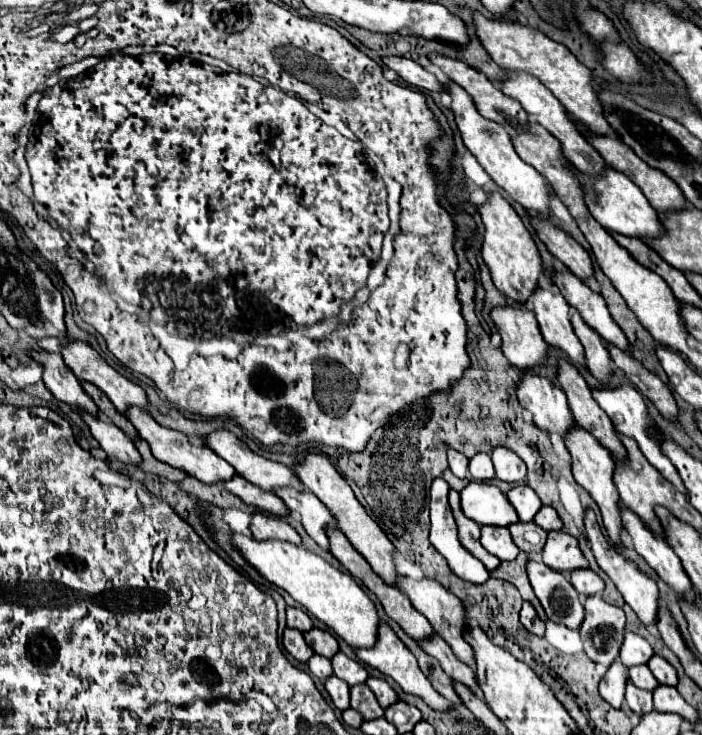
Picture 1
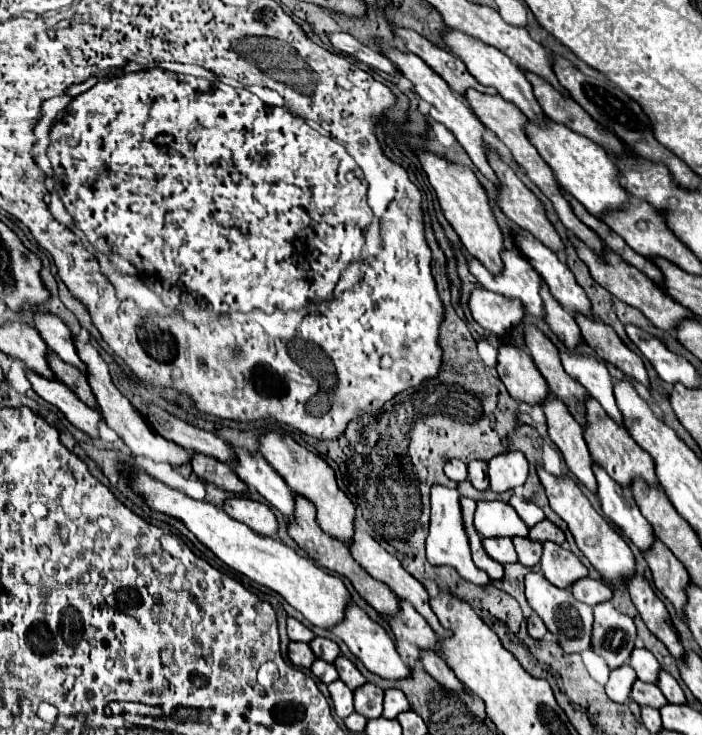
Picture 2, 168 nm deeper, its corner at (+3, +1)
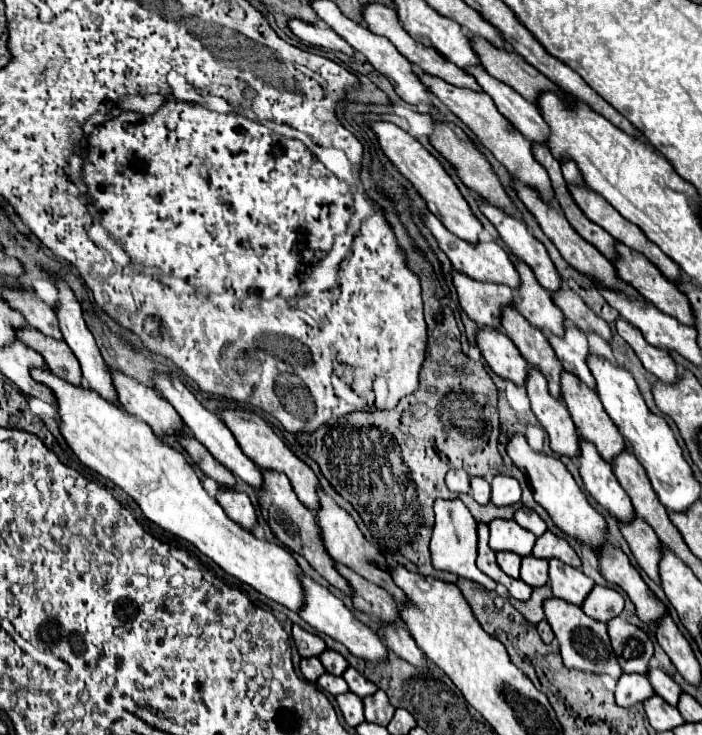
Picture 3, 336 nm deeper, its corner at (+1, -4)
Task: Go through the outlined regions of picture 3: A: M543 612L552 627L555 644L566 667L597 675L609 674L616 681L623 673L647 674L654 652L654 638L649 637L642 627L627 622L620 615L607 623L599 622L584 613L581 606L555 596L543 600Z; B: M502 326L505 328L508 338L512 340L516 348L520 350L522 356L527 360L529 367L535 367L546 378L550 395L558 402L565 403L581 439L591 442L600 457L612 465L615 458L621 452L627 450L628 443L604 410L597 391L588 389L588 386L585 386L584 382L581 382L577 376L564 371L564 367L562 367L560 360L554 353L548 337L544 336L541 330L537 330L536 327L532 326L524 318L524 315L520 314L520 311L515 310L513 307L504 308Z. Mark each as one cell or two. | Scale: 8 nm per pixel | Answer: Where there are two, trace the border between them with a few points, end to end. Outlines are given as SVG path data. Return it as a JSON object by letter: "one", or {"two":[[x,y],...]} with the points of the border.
{"A":{"two":[[607,623],[608,644],[623,672]]},"B":{"two":[[564,371],[560,377],[560,391],[563,401]]}}

